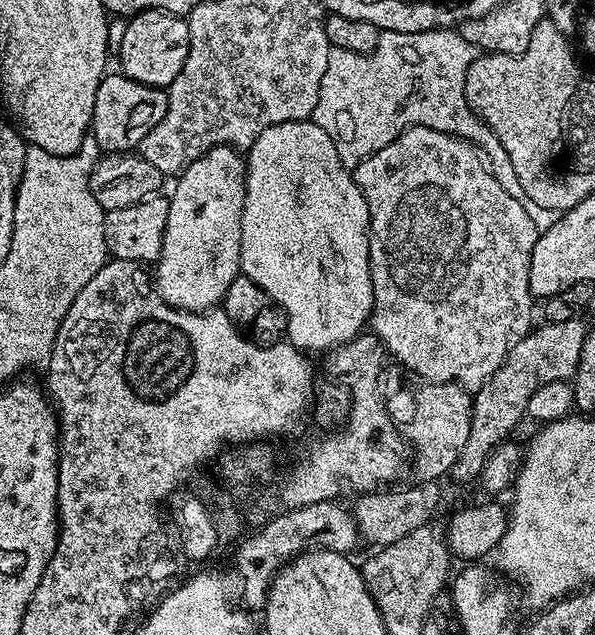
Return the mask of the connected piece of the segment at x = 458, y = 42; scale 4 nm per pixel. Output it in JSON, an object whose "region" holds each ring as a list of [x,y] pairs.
{"region":[[[432,29],[431,31],[403,31],[384,30],[378,36],[377,46],[370,53],[356,53],[330,48],[327,55],[327,71],[323,71],[323,83],[319,87],[319,103],[315,107],[312,120],[317,122],[335,143],[335,151],[339,151],[339,159],[343,164],[355,167],[363,159],[367,159],[375,151],[387,147],[389,141],[412,125],[431,127],[435,131],[443,131],[452,137],[462,137],[476,147],[484,162],[489,167],[489,173],[511,199],[519,199],[523,211],[535,223],[540,231],[551,227],[559,216],[558,210],[539,207],[528,197],[527,191],[519,183],[519,175],[515,175],[515,167],[511,167],[511,159],[507,151],[503,151],[503,143],[495,139],[491,127],[474,113],[473,108],[465,101],[465,72],[469,64],[479,56],[476,45],[467,43],[459,31],[453,29]]]}

